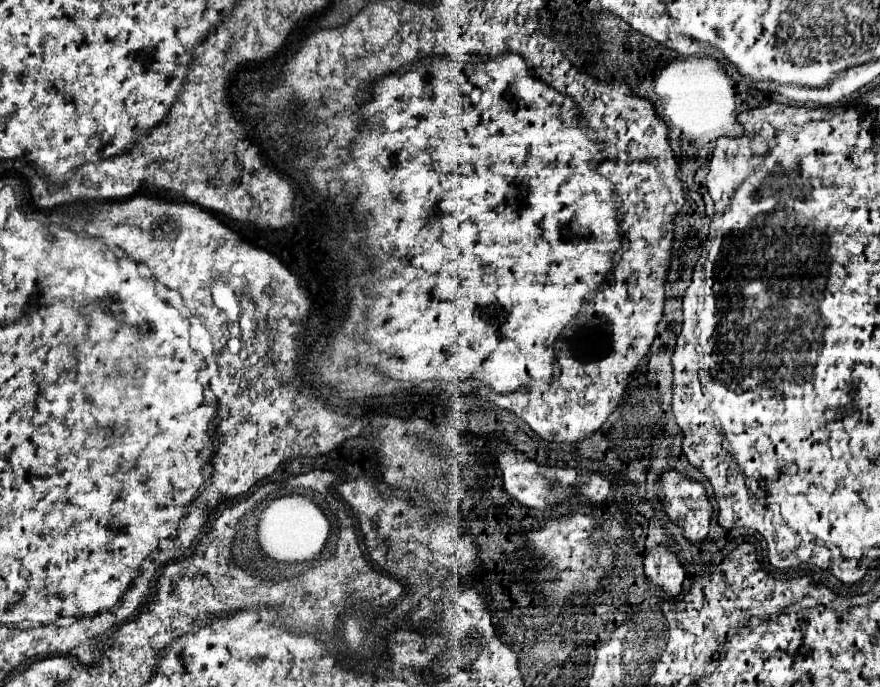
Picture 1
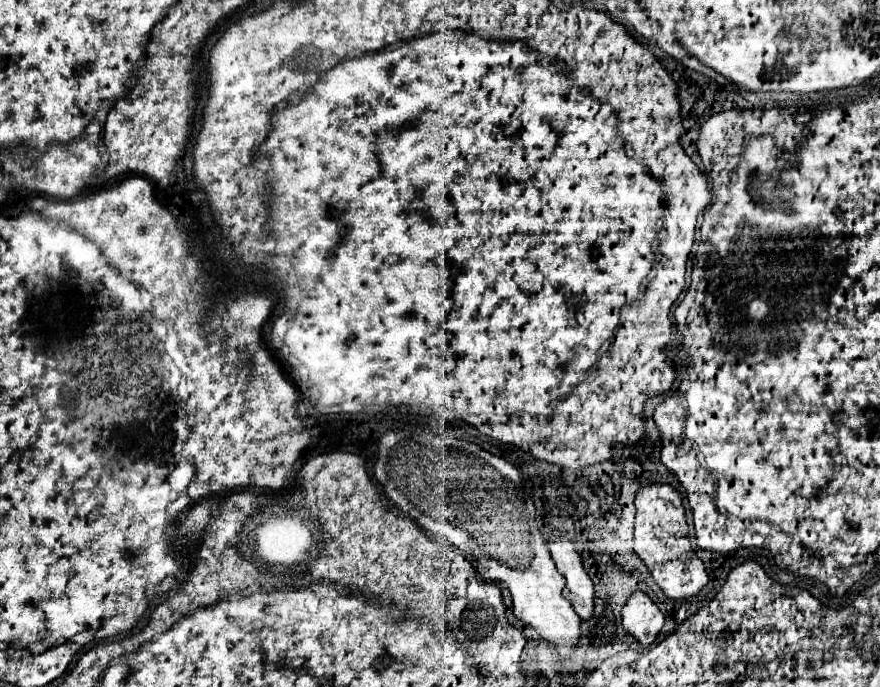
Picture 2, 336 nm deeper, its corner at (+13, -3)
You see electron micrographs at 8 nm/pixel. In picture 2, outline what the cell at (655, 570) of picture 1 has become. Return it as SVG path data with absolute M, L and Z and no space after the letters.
M635 591L629 595L623 607L623 629L625 633L637 637L643 647L655 643L657 635L661 633L665 623L663 613L659 611L657 603L643 591Z

